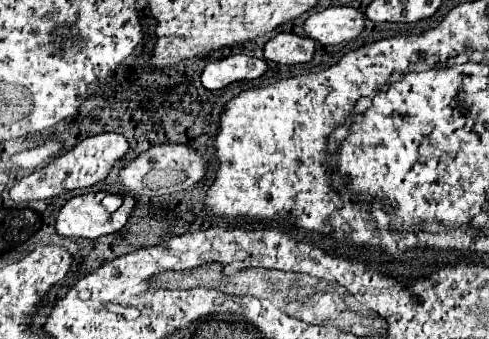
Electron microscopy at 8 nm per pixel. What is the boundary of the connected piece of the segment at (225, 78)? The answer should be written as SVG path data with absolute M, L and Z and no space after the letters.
M231 55L225 59L209 61L201 73L201 83L205 89L221 89L239 79L257 79L265 73L267 65L263 59L249 55Z

